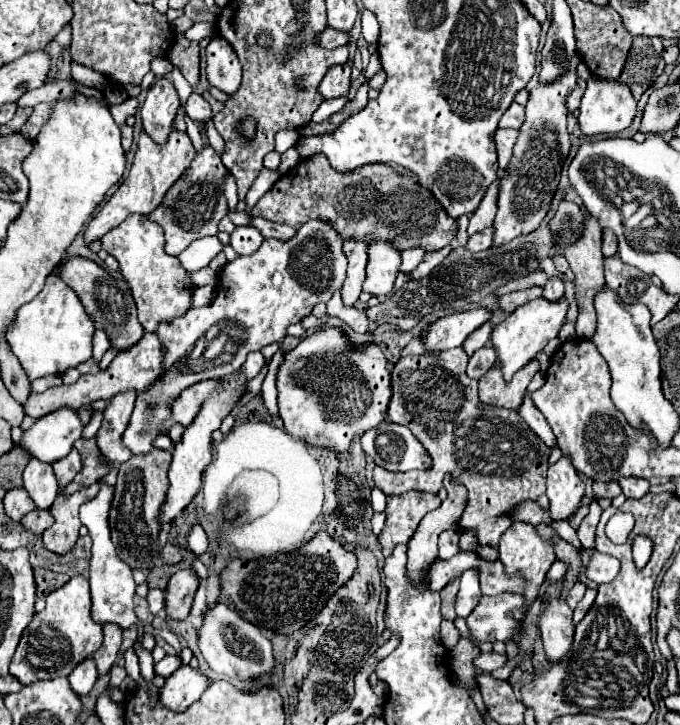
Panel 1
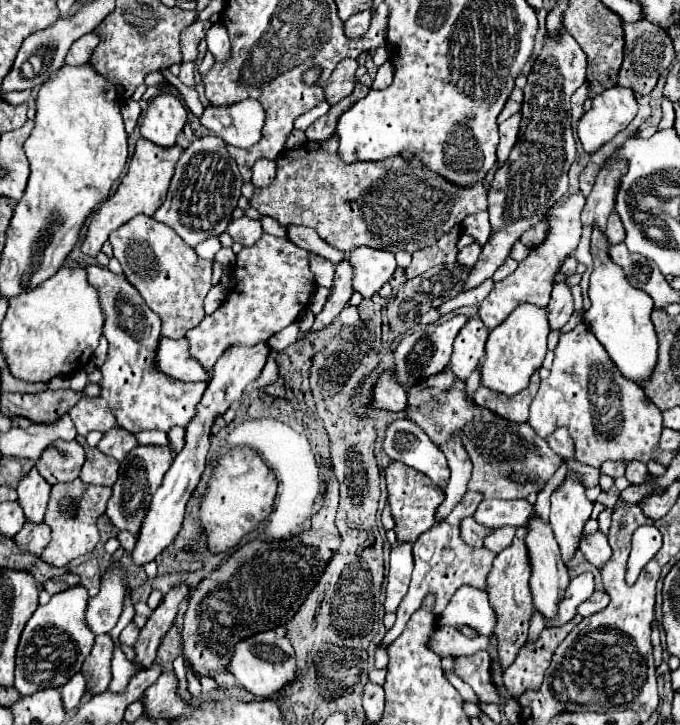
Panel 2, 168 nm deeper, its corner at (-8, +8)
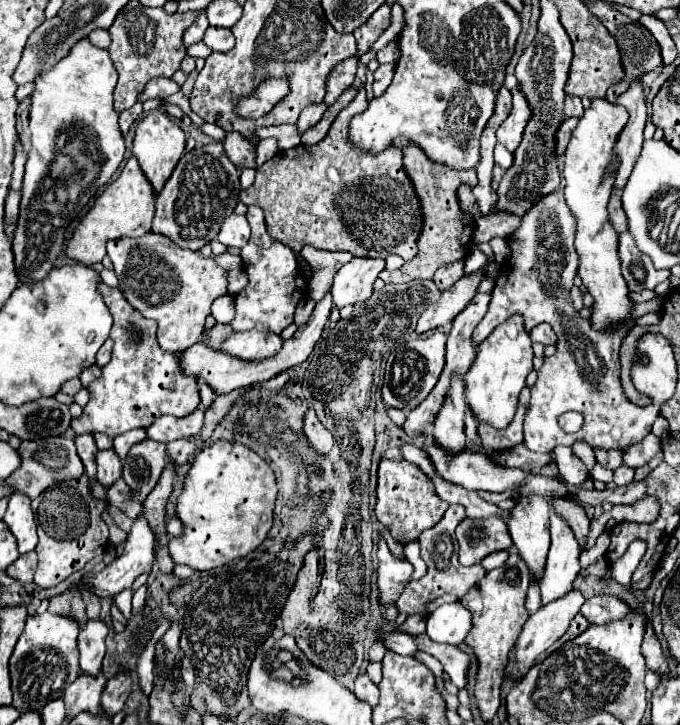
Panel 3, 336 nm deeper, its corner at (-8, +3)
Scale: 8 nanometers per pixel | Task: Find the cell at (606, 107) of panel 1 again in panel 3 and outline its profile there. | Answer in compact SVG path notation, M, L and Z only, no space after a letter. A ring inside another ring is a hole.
M594 99L590 109L584 111L578 127L572 131L572 139L566 149L566 163L564 163L564 179L566 179L566 201L570 209L576 213L578 231L576 231L576 251L580 255L578 275L582 277L584 287L594 297L590 323L596 331L618 331L626 323L634 321L634 301L630 299L630 291L626 281L620 273L620 259L618 259L618 235L608 223L606 205L612 191L612 179L602 179L608 163L612 161L614 153L612 147L628 123L628 111L622 105L610 103L608 99Z

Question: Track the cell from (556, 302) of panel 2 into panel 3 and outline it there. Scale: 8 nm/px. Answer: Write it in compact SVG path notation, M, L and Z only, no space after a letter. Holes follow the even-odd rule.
M548 323L536 325L536 327L530 331L530 337L532 337L534 343L542 343L542 345L552 345L552 343L556 343L554 329L552 329Z

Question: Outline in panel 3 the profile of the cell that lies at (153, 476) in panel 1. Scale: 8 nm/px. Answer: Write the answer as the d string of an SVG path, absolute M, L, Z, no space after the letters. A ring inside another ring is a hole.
M152 439L136 443L122 463L122 477L126 485L130 485L130 489L134 491L132 499L146 501L166 465L166 445Z

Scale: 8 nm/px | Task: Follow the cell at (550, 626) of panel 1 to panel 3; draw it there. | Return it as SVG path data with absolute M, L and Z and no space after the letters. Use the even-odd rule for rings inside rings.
M518 497L512 517L508 519L508 531L514 547L530 569L534 581L542 579L542 567L546 567L546 551L550 549L548 527L550 503L542 497Z

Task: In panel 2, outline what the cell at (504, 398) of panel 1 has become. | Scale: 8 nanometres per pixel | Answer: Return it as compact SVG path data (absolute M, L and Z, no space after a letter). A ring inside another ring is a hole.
M538 372L532 374L530 384L526 390L522 390L516 396L504 396L504 394L494 394L492 390L482 390L482 386L476 390L474 402L478 402L478 406L494 412L496 416L510 420L510 422L528 422L528 406L534 398L534 394L538 392L540 386L540 378Z

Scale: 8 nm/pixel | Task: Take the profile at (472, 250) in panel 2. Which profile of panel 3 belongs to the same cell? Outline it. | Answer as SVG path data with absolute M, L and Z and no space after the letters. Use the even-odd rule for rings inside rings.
M456 261L456 263L450 263L448 267L440 267L434 275L434 281L440 289L450 289L460 277L464 275L464 261Z

